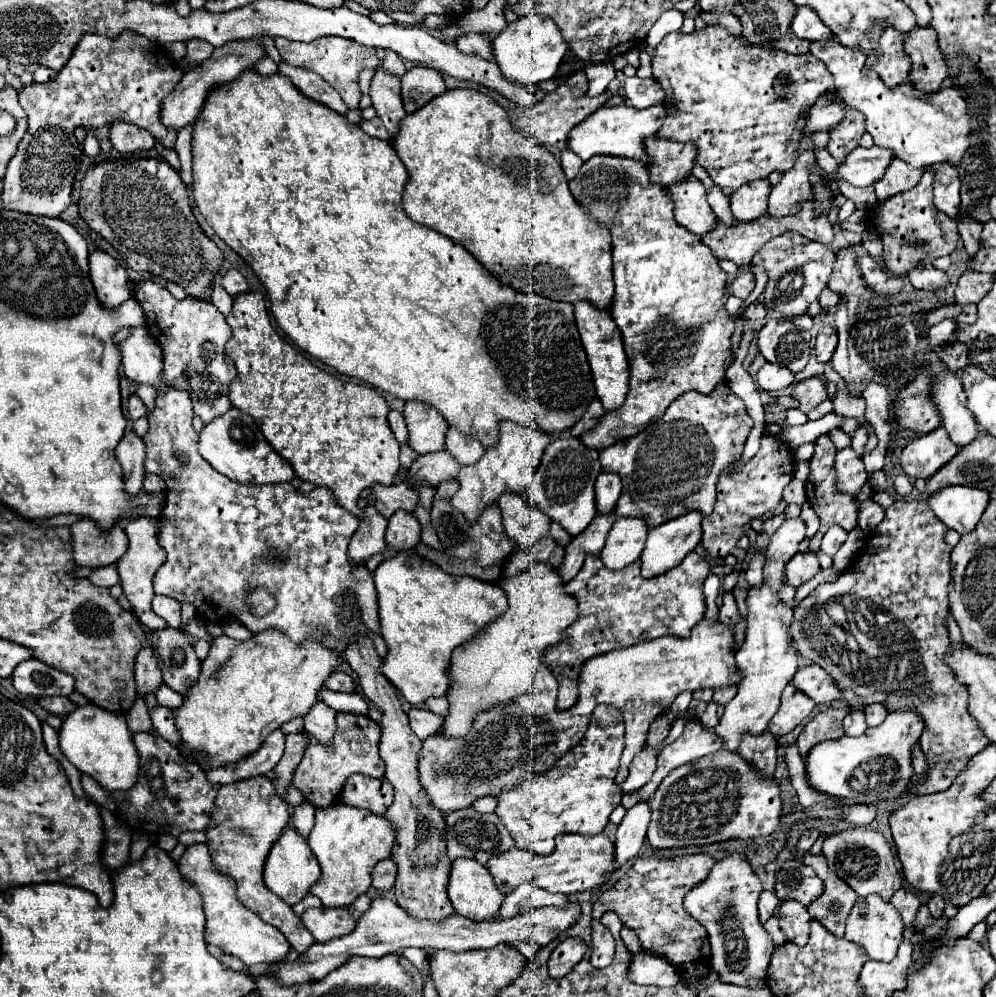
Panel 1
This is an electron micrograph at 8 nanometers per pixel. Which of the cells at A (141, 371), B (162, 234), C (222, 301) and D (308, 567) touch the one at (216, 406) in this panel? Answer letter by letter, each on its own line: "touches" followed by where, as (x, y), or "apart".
A: touches (161, 352)
B: touches (196, 298)
C: touches (215, 307)
D: touches (186, 393)

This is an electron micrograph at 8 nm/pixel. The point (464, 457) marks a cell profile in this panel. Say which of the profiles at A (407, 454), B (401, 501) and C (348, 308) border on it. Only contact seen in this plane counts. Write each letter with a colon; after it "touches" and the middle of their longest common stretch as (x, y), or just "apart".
A: apart
B: apart
C: touches (468, 434)

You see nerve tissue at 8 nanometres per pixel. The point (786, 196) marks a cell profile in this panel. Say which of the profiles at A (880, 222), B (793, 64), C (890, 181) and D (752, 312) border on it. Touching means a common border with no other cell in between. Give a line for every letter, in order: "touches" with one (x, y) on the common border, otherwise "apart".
A: apart
B: touches (796, 158)
C: apart
D: apart

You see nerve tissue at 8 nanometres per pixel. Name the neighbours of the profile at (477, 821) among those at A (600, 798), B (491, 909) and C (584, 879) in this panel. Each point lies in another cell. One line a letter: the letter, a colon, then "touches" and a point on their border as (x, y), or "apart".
A: touches (505, 828)
B: touches (471, 858)
C: touches (500, 854)

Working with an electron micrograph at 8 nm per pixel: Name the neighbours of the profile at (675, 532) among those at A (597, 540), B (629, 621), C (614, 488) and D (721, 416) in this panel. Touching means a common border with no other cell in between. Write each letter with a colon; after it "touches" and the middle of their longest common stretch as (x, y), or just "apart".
A: apart
B: touches (662, 572)
C: apart
D: touches (678, 516)

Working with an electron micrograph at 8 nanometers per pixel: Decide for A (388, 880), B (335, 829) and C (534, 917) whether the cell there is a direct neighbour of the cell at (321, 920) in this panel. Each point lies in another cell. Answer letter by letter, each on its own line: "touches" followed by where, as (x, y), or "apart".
A: apart
B: touches (335, 907)
C: touches (340, 936)

